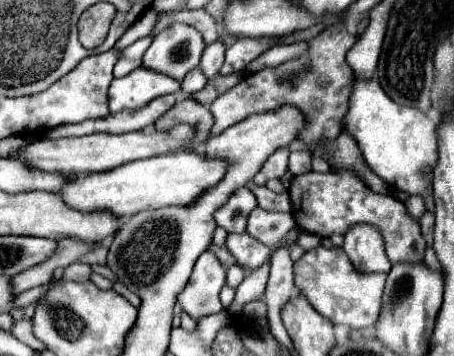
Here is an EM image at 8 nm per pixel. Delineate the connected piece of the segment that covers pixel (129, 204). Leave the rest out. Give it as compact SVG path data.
M201 152L163 154L145 160L135 160L107 172L81 174L69 182L59 194L79 210L113 210L121 218L129 218L143 210L165 206L189 206L203 192L213 188L227 172L229 162L223 158L209 158Z

